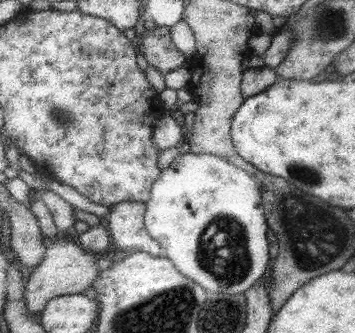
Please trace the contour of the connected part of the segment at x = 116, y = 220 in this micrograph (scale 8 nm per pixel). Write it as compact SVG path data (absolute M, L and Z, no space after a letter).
M122 202L109 212L109 233L113 247L129 249L133 252L149 253L152 257L164 255L158 241L145 231L145 205L143 203Z

